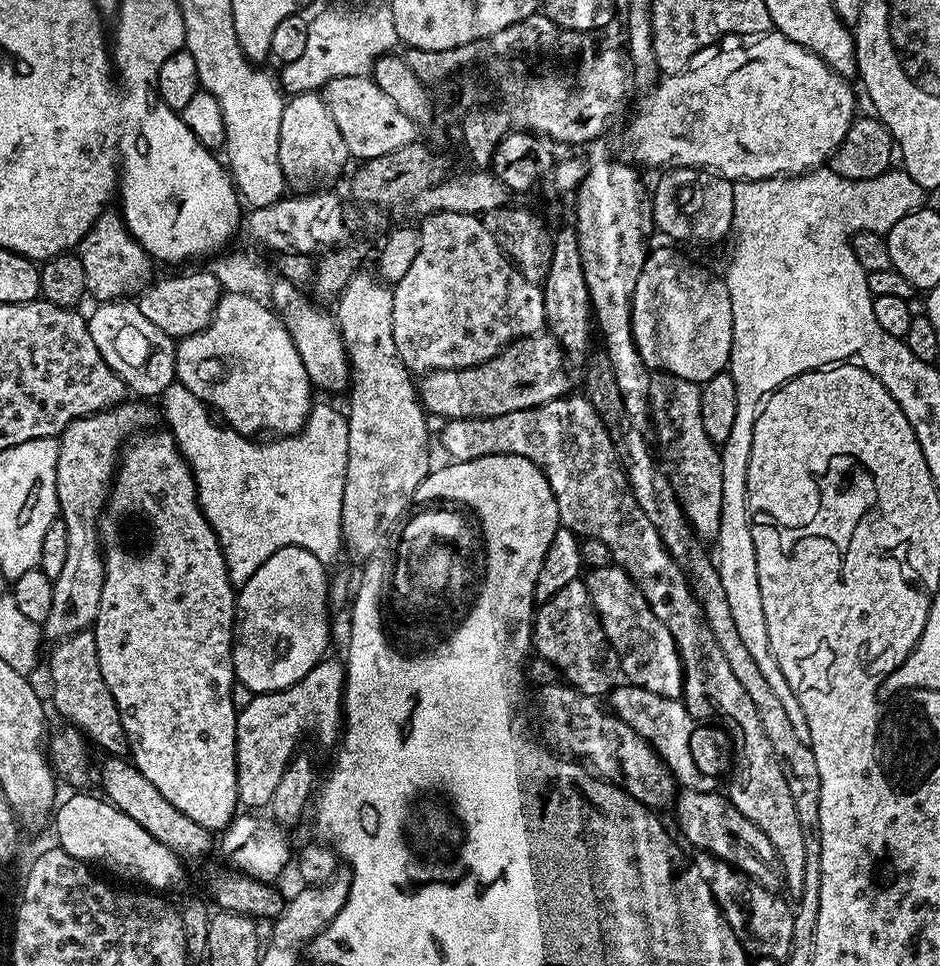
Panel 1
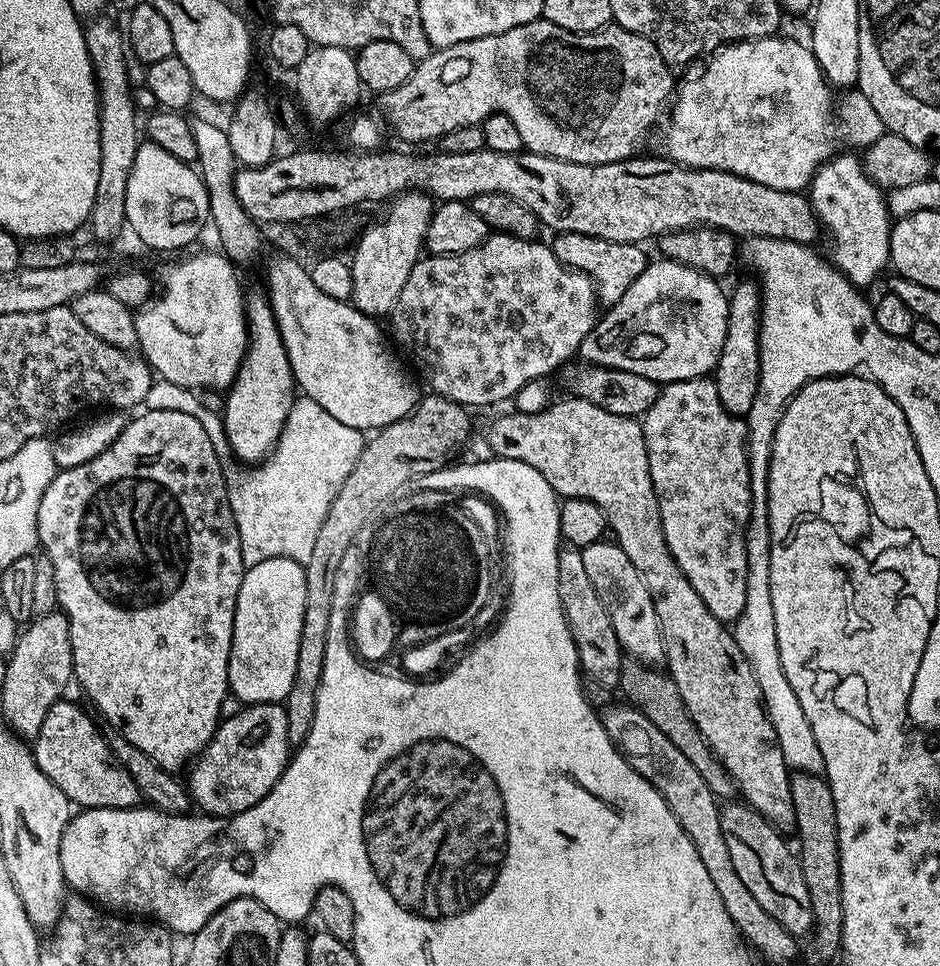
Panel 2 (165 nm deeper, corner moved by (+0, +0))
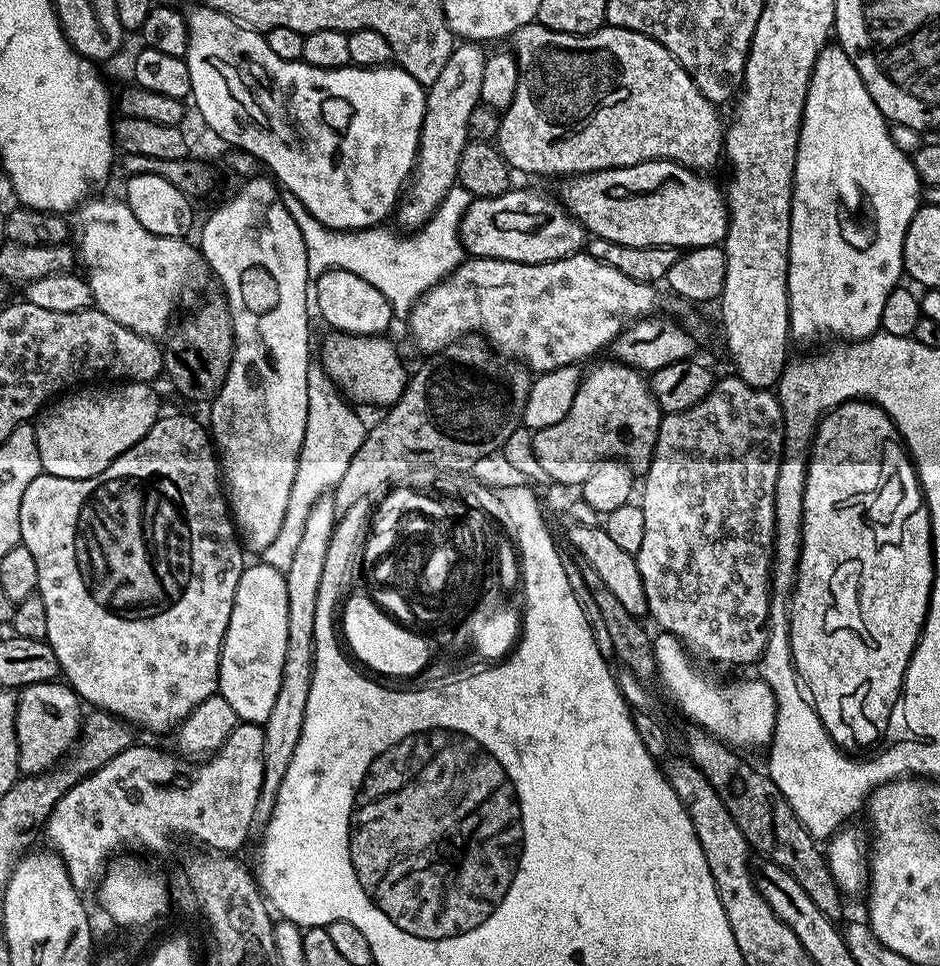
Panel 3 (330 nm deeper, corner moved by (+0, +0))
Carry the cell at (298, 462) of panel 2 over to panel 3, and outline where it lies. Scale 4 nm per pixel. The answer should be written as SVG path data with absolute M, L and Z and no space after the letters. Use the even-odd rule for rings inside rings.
M320 366L308 369L308 421L306 434L302 442L300 457L296 463L293 485L290 486L290 500L286 506L286 516L278 536L262 553L263 563L274 566L279 572L287 572L290 561L294 559L298 541L302 538L302 530L306 530L306 518L313 504L329 490L335 489L336 483L346 474L346 466L350 466L350 458L362 446L366 424L363 424L348 409L349 403L342 397L341 391L331 377Z

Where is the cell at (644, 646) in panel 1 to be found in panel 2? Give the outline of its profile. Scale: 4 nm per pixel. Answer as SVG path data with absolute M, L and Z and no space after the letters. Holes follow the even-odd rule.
M601 538L590 546L581 548L580 553L586 575L594 585L598 598L602 598L606 614L610 614L610 623L614 625L614 634L618 634L621 649L631 659L641 660L644 664L663 665L664 639L656 613L656 602L646 590L638 570L634 570L634 562L626 558L626 550L622 550L620 545L611 539Z

